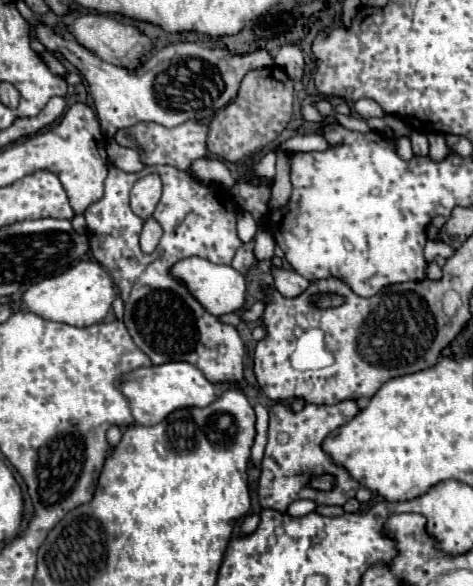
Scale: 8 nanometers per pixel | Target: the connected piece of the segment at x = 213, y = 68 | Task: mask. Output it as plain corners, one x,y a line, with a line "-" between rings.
36,26
36,32
40,42
50,52
66,58
86,78
94,104
98,102
96,112
106,138
114,138
116,130
130,128
136,122
158,122
172,128
184,124
186,120
212,118
236,96
246,72
274,64
270,52
262,48
246,54
232,54
224,48
206,48
196,42
180,42
156,50
152,58
144,62
144,66
126,70
122,66
102,62
76,40
58,36
50,26

